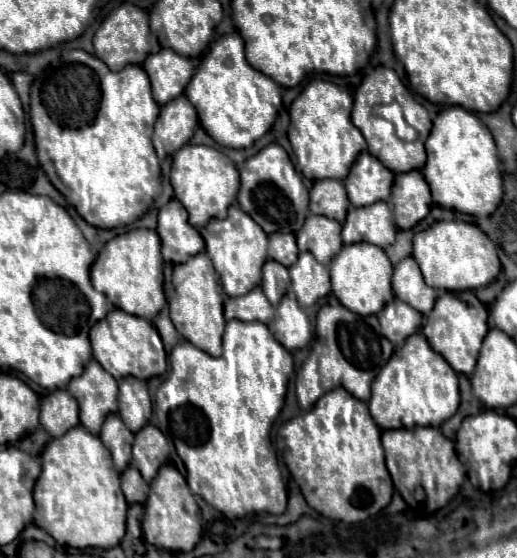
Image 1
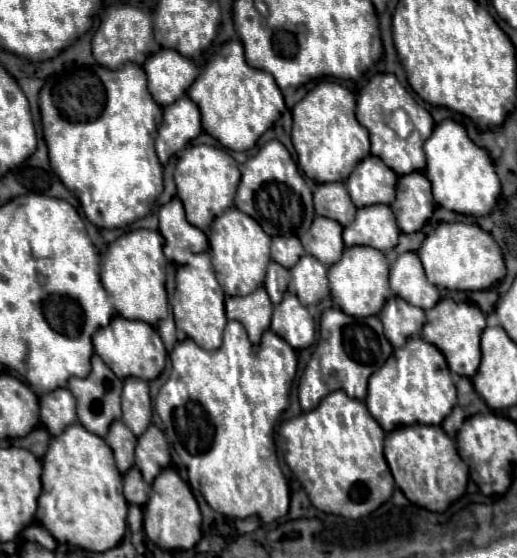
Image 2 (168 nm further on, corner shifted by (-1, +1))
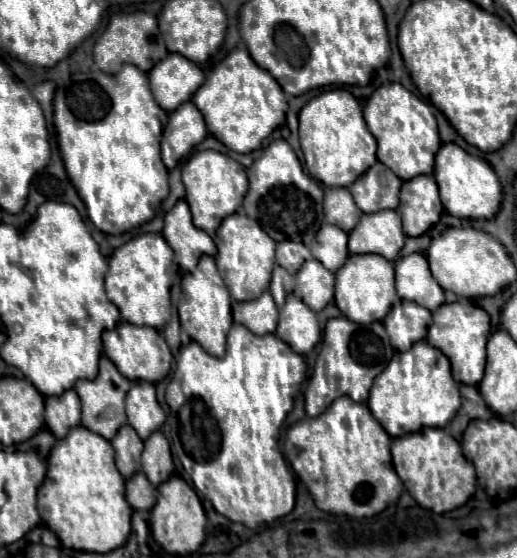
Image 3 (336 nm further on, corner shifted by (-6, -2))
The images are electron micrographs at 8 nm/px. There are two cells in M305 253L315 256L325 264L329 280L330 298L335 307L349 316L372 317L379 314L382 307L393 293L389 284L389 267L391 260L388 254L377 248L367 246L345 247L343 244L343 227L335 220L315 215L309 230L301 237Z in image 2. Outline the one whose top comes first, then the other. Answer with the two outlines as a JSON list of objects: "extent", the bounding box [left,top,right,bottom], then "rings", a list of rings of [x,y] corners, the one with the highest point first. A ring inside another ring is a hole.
[{"extent":[301,215,344,269],"rings":[[[315,215],[309,230],[301,237],[305,253],[315,256],[326,269],[344,253],[343,227],[335,220]]]},{"extent":[327,246,393,317],"rings":[[[367,246],[344,247],[342,257],[327,268],[330,298],[335,307],[349,316],[372,317],[379,314],[382,307],[393,293],[389,284],[389,267],[391,260],[386,260],[388,254],[377,248]]]}]

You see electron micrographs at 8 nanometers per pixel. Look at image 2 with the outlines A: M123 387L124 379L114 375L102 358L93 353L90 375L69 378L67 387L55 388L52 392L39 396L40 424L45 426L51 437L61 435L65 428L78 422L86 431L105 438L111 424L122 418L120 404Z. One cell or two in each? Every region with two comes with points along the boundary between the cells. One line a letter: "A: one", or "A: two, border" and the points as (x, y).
A: two, border (67, 387), (74, 397), (76, 419), (78, 421)

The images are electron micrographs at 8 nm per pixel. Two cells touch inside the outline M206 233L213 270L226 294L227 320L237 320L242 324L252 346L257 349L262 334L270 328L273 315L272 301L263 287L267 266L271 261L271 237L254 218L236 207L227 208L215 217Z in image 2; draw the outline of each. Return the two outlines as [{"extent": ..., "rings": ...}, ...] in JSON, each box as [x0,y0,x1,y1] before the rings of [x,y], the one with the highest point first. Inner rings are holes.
[{"extent":[206,207,271,296],"rings":[[[236,207],[227,208],[214,218],[206,233],[213,270],[226,295],[247,296],[263,286],[267,266],[271,261],[271,237],[254,218]]]},{"extent":[226,286,273,349],"rings":[[[263,286],[247,296],[226,295],[227,320],[237,320],[246,330],[254,349],[259,346],[262,334],[269,330],[273,305]]]}]

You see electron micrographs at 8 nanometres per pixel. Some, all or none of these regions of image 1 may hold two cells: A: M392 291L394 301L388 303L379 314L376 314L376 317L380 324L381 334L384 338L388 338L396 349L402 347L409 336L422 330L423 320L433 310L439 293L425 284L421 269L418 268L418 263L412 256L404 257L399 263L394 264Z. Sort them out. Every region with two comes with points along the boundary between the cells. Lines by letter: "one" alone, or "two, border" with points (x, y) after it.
A: two, border (394, 298), (397, 297), (410, 304), (425, 316)

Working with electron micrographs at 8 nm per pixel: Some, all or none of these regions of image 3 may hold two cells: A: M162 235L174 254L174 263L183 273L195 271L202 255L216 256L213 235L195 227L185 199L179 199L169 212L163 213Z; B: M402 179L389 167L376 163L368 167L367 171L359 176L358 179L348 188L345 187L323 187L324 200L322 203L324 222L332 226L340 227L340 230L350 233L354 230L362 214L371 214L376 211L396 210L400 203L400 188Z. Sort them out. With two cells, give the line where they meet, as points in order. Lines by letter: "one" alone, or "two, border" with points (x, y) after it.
A: one
B: two, border (348, 188), (356, 206), (362, 213)

